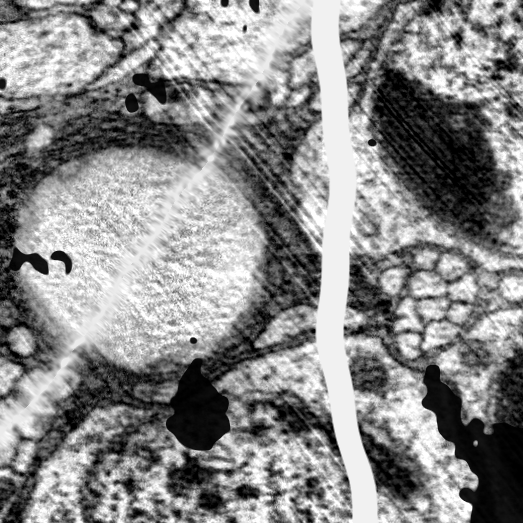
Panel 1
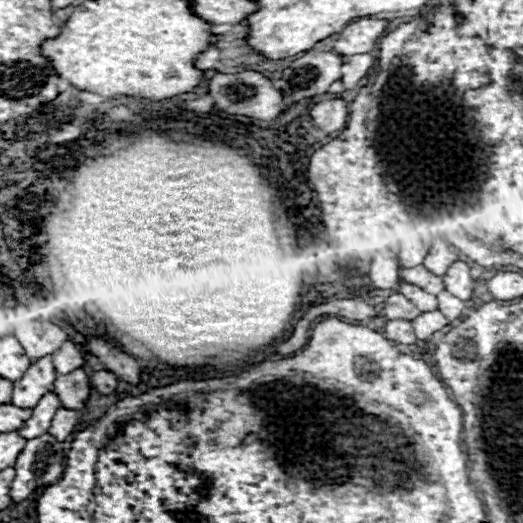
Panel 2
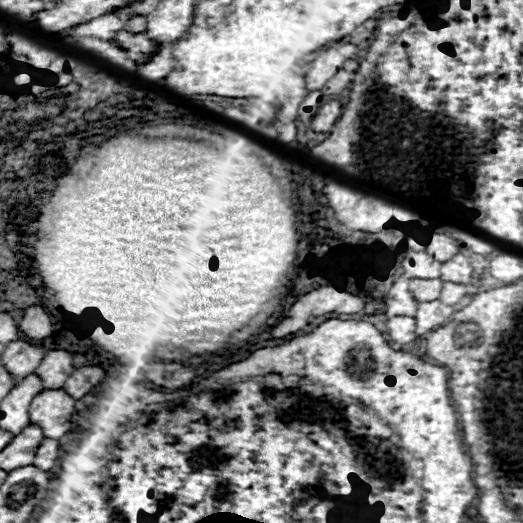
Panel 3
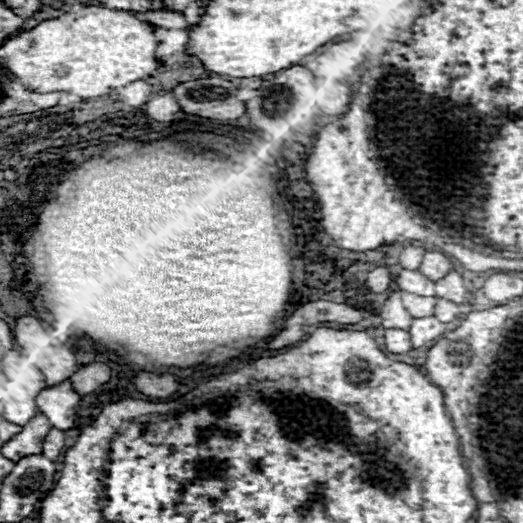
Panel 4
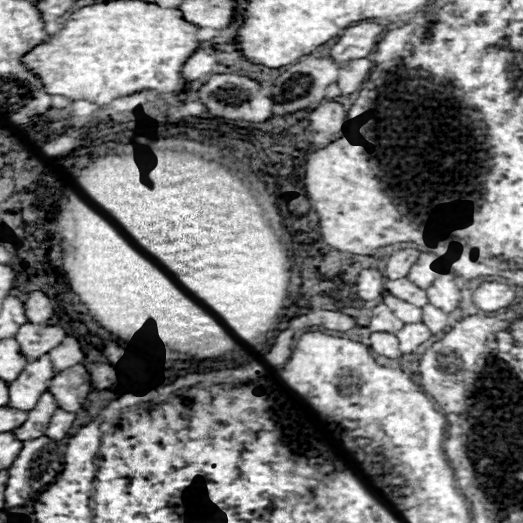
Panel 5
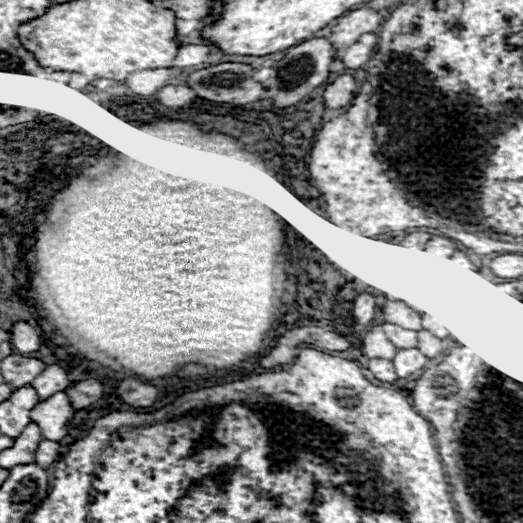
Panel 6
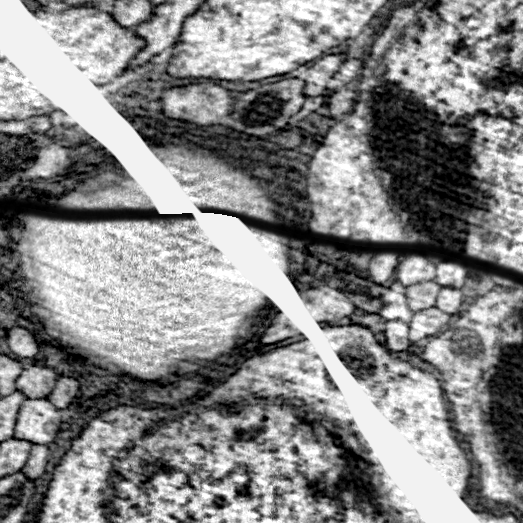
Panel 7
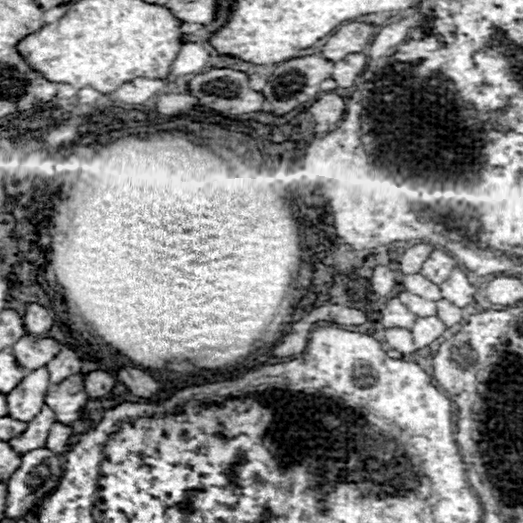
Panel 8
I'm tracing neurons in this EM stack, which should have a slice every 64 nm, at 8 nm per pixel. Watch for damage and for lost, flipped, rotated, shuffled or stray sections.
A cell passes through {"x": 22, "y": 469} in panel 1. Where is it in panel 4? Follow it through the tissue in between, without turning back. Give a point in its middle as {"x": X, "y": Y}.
{"x": 54, "y": 444}

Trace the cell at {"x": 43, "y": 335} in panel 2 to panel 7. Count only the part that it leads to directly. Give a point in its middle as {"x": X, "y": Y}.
{"x": 1, "y": 373}

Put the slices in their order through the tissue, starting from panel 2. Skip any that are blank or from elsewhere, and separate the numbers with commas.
2, 5, 8, 6, 4, 3, 1, 7

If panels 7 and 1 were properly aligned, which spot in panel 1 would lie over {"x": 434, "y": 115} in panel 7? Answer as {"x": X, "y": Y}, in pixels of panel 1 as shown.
{"x": 440, "y": 103}

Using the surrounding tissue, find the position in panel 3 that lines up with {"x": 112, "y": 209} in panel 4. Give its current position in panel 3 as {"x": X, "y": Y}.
{"x": 118, "y": 200}

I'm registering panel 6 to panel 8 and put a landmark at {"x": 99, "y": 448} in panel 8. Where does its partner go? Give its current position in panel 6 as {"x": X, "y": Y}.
{"x": 89, "y": 456}

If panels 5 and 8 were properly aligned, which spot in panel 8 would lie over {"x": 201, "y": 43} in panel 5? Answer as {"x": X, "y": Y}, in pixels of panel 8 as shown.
{"x": 200, "y": 37}

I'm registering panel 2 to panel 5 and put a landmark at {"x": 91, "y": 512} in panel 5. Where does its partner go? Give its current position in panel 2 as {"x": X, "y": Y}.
{"x": 93, "y": 515}

